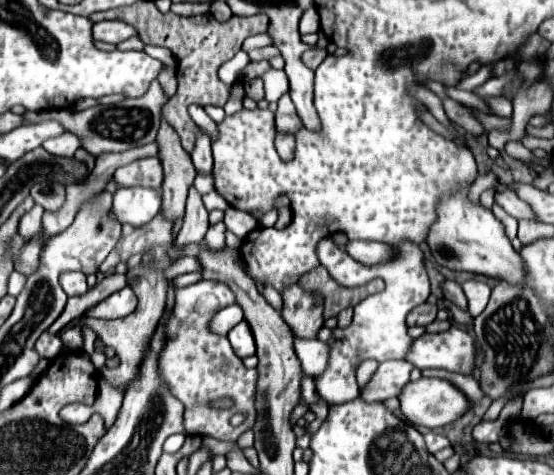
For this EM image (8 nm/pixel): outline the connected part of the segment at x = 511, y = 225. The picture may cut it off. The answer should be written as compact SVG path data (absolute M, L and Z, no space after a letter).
M495 203L491 209L493 209L495 217L497 217L497 219L499 219L499 221L505 225L509 239L515 239L515 237L517 237L517 221L515 221L511 215L507 215L507 213L503 211L503 207L499 207L497 203Z

